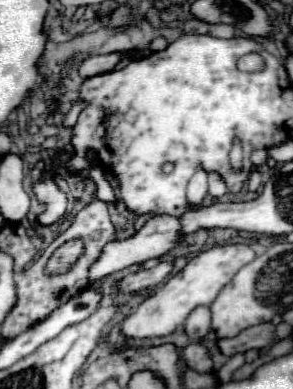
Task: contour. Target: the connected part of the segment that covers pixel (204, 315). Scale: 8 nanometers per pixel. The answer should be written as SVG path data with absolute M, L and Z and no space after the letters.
M198 306L190 312L190 316L186 318L184 330L188 334L190 340L200 340L208 334L210 330L210 308L208 306Z

